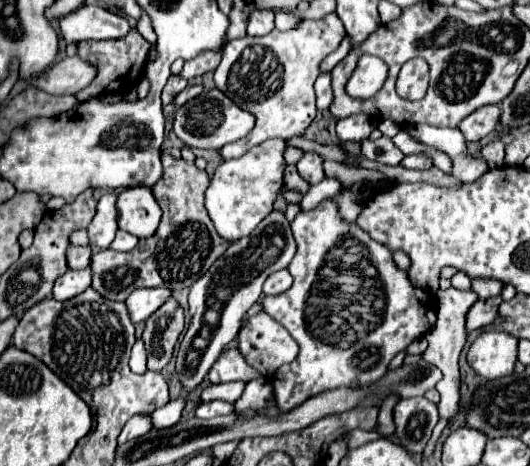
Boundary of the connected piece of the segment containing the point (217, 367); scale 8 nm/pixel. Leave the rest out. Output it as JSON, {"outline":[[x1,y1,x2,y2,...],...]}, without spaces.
{"outline":[[228,348,222,352,222,358,214,364,214,370,210,370,208,380,212,384,222,384,222,382,234,382,234,380,252,380,260,376,252,366,246,366,242,362,242,354,238,354,238,348]]}

